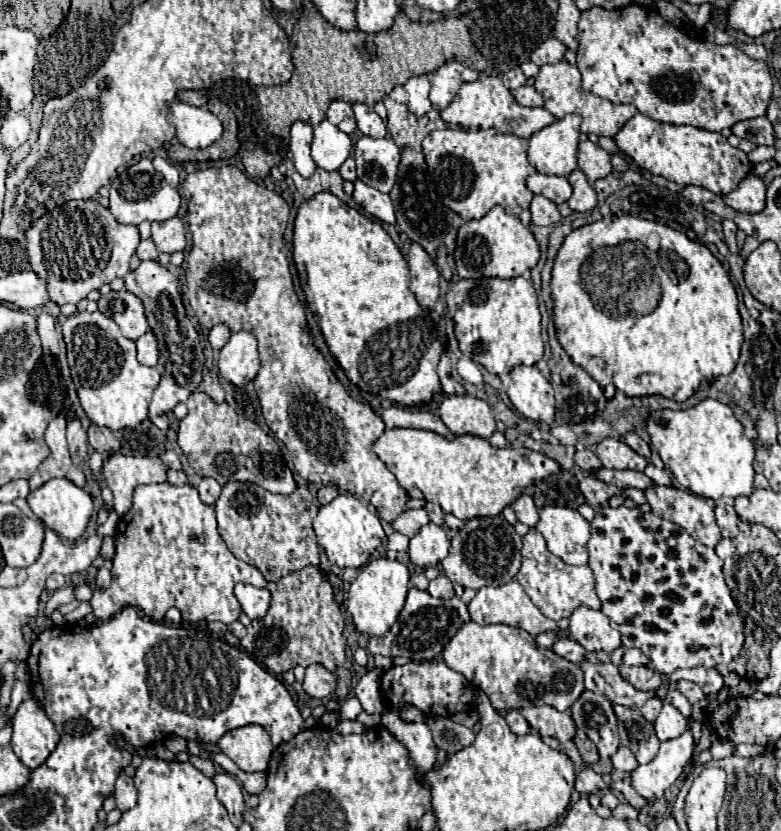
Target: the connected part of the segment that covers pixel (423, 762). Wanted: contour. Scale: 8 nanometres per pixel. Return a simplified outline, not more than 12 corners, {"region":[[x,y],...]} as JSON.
{"region":[[385,711],[381,725],[407,749],[419,773],[437,761],[425,721],[407,723]]}

